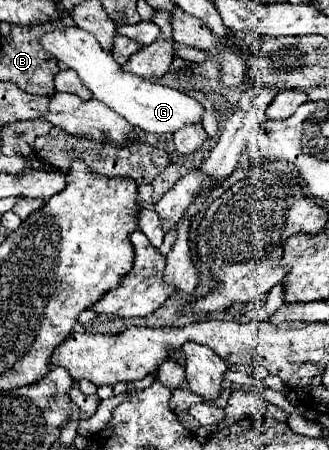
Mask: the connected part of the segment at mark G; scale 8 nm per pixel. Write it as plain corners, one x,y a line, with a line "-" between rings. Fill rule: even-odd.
76,26
60,28
60,30
44,34
40,44
46,52
50,52
58,60
62,60
68,68
76,70
76,74
80,76
80,80
84,82
84,86
92,92
92,96
96,100
110,106
114,112
118,112
122,118
126,118
132,126
140,128
142,132
168,136
168,134
174,134
184,124
202,122
204,106
198,100
194,100
174,88
162,86
158,82
152,82
148,78
142,78
142,76
122,70
122,66
116,64
116,60
112,56
108,56
108,52
104,52
100,48
98,40
86,30
80,30

